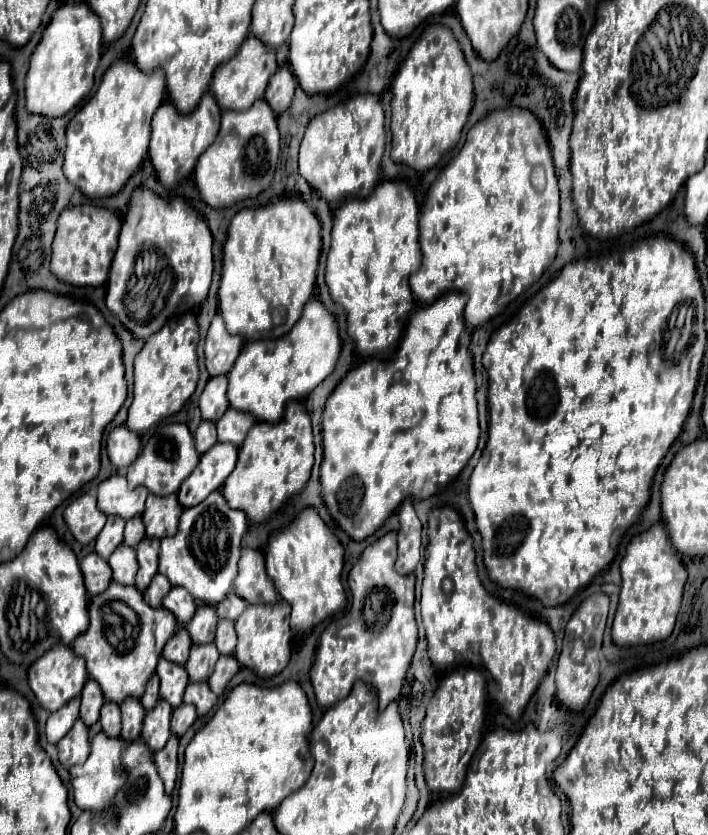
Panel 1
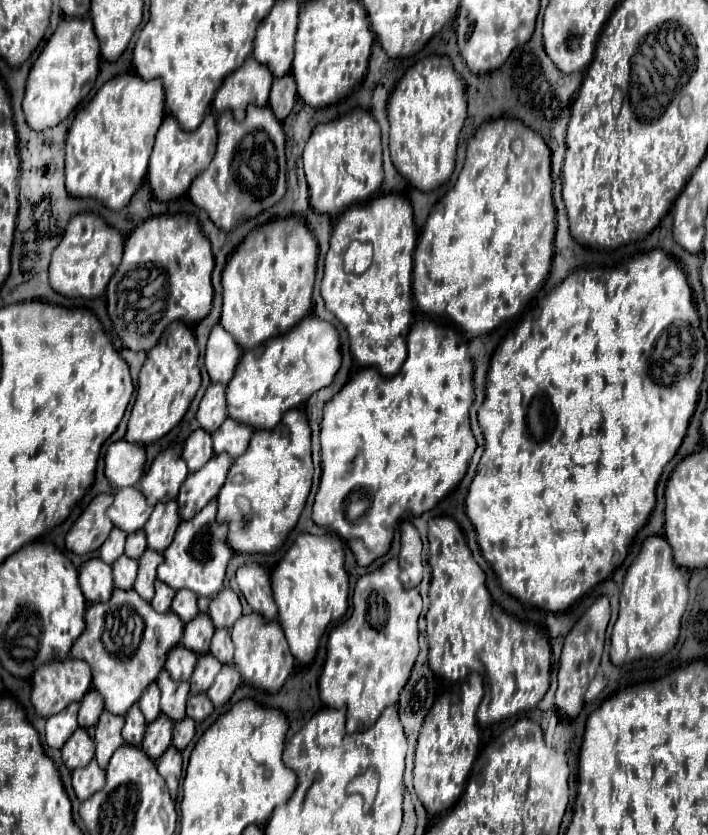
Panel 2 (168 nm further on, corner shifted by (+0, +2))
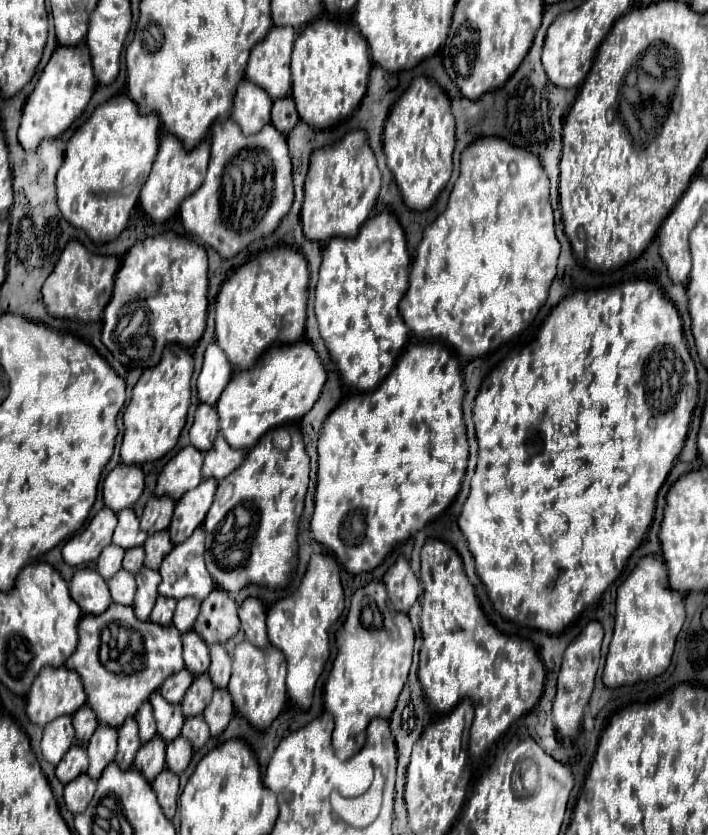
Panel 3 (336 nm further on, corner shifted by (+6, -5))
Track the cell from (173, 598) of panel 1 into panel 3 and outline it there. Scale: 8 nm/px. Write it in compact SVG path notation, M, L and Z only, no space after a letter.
M180 599L176 613L174 613L174 627L184 635L192 631L192 625L200 613L200 601L198 599Z

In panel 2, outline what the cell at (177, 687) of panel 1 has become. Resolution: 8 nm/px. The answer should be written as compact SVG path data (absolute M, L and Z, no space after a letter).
M166 670L160 672L160 676L158 676L156 682L158 682L160 690L162 690L162 698L160 698L162 712L170 720L178 722L180 718L186 716L186 696L190 692L190 684L188 682L176 682L176 680L172 680L172 676Z

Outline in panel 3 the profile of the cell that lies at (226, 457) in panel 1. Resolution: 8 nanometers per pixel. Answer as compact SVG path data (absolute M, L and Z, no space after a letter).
M204 479L202 485L198 485L198 489L192 489L190 493L186 493L186 497L182 497L182 501L178 501L172 523L168 527L170 541L174 545L184 543L194 533L194 529L202 525L214 501L216 485L218 483L214 479Z

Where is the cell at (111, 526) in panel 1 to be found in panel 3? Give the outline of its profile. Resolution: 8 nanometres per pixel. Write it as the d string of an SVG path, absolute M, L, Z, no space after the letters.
M108 545L96 561L96 571L106 581L112 579L114 573L118 573L122 569L122 557L124 557L124 549L118 549L116 545Z

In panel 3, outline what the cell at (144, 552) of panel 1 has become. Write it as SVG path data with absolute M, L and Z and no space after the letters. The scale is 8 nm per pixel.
M142 567L136 573L136 583L138 583L138 591L136 591L136 599L134 599L134 611L140 621L148 621L150 611L154 609L154 603L158 599L160 573Z

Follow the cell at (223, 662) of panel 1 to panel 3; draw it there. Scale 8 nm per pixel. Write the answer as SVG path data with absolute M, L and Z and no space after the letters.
M216 689L210 705L204 709L202 715L204 715L204 721L210 727L210 735L212 737L222 735L222 731L228 727L232 715L234 715L234 705L232 705L230 693L222 691L222 689Z

